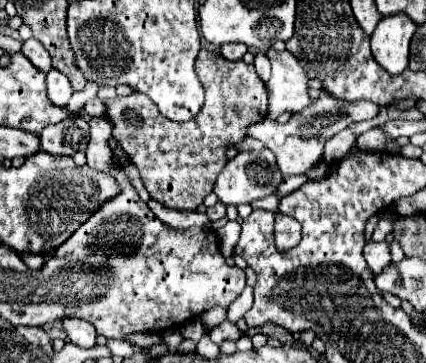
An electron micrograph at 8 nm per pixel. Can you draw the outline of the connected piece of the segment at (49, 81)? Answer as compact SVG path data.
M52 68L46 76L46 92L48 92L48 98L52 104L64 108L72 96L72 86L64 74L60 74L58 70Z

